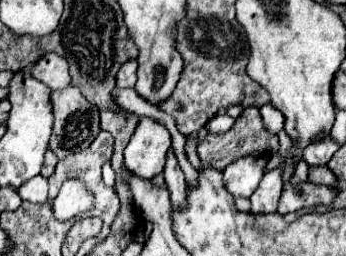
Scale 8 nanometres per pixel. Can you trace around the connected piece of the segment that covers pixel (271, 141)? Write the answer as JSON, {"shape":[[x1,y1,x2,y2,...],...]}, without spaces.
{"shape":[[247,107,243,111,243,115,235,121,235,125,227,131,227,133,207,133,207,137,199,143,197,146,197,153,199,159,203,163,213,163,215,167,219,169,225,169,229,163,233,163,235,159,247,155,247,153,263,153,263,155,273,155,277,153,279,149,279,141,277,141,277,135,269,133,265,127,263,127,263,119,261,119,261,113,257,107]]}

